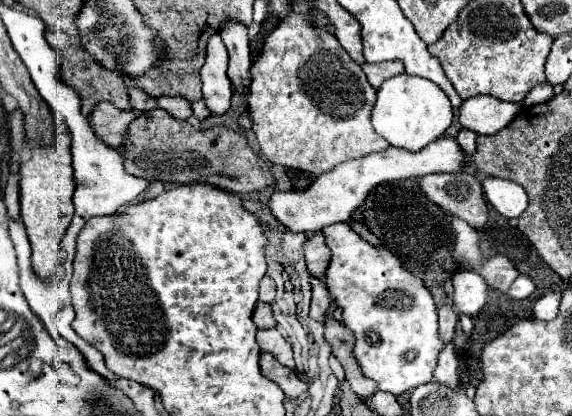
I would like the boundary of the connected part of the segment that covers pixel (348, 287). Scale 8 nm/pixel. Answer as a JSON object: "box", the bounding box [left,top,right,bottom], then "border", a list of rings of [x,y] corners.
{"box":[322,222,442,396],"border":[[[346,222],[330,224],[322,232],[332,252],[332,260],[326,272],[326,288],[334,296],[336,304],[344,310],[344,324],[356,336],[354,354],[362,366],[362,374],[372,378],[382,392],[390,392],[394,396],[412,392],[416,386],[430,382],[438,352],[442,350],[442,342],[438,340],[436,306],[422,280],[404,270],[400,260],[386,248],[374,248],[364,242]]]}

